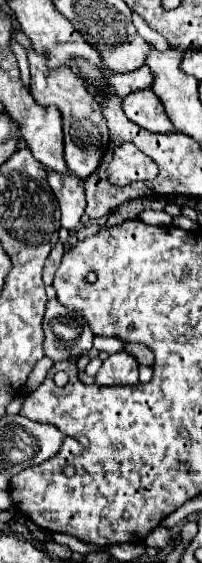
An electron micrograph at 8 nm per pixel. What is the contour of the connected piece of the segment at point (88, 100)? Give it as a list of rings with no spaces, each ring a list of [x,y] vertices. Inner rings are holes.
[[[33,47],[27,51],[27,59],[29,59],[29,67],[31,67],[31,87],[29,87],[29,91],[31,91],[33,99],[43,107],[55,105],[61,111],[67,167],[79,179],[89,177],[89,173],[93,173],[97,169],[97,165],[99,165],[99,161],[101,161],[101,157],[107,149],[107,143],[109,143],[107,123],[101,115],[101,109],[97,107],[97,101],[87,91],[87,87],[79,79],[79,75],[75,75],[69,67],[49,69],[47,57],[41,55],[41,59],[39,59],[37,51],[33,51]]]

